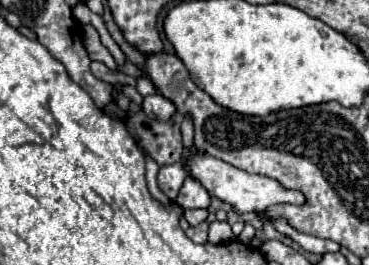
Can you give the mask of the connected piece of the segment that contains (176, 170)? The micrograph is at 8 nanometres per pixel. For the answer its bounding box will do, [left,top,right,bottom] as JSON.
[159,163,187,201]

